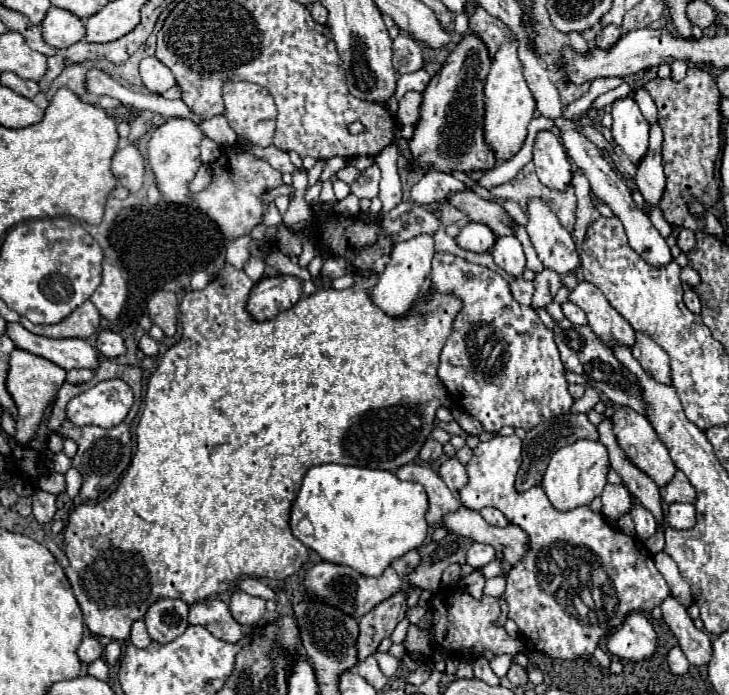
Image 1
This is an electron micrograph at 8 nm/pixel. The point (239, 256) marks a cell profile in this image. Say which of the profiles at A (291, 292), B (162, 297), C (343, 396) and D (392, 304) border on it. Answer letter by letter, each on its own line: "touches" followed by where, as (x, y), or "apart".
A: apart
B: apart
C: touches (234, 266)
D: apart

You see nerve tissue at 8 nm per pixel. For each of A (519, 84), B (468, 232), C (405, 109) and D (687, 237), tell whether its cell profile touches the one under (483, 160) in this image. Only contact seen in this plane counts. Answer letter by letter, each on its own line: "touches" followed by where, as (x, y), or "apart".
A: touches (483, 95)
B: apart
C: touches (418, 111)
D: apart

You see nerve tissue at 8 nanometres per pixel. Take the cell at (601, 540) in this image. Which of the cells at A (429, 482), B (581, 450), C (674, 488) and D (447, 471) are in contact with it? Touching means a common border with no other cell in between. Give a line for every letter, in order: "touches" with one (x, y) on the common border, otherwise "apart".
A: touches (459, 499)
B: touches (557, 508)
C: apart
D: touches (467, 478)

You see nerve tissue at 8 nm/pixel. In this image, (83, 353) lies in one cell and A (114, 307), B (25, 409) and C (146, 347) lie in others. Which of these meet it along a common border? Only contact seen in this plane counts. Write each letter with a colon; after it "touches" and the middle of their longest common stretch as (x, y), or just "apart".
A: apart
B: touches (43, 358)
C: apart

